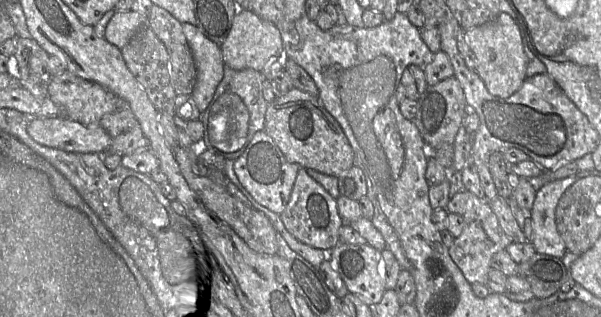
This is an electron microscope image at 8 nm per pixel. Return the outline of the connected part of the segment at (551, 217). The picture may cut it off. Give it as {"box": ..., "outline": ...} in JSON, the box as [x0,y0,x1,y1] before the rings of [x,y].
{"box":[530,175,577,259],"outline":[[[574,175],[555,180],[536,191],[530,211],[533,227],[532,244],[536,252],[559,259],[562,259],[567,252],[564,241],[556,228],[555,211],[560,197],[577,178]]]}

